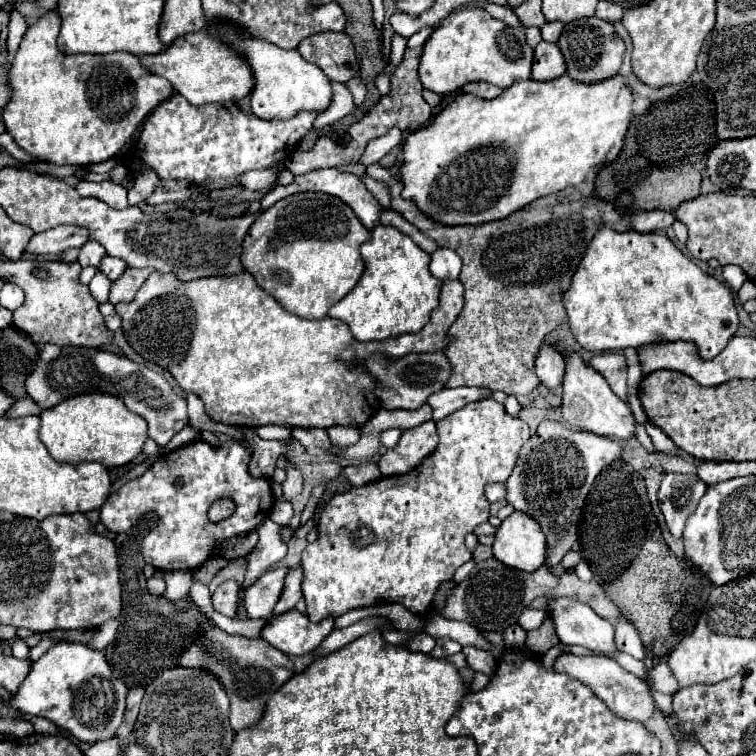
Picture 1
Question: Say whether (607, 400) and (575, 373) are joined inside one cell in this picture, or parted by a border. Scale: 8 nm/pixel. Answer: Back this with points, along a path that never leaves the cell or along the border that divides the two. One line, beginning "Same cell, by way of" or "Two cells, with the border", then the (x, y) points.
Same cell, by way of (575, 384)

